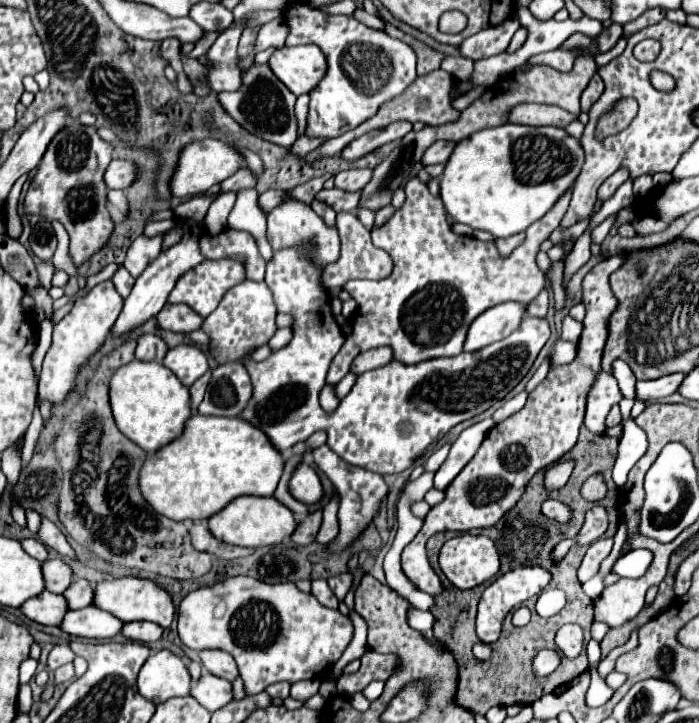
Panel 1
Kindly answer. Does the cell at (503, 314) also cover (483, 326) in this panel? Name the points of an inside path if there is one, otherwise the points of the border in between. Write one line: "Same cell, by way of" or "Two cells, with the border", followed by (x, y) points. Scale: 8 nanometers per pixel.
Same cell, by way of (493, 317)

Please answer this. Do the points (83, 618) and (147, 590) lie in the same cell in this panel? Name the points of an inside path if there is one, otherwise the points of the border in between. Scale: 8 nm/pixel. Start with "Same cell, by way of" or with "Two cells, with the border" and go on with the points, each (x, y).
Two cells, with the border (93, 605), (104, 609), (104, 611), (109, 611), (113, 616), (125, 621), (125, 623)

